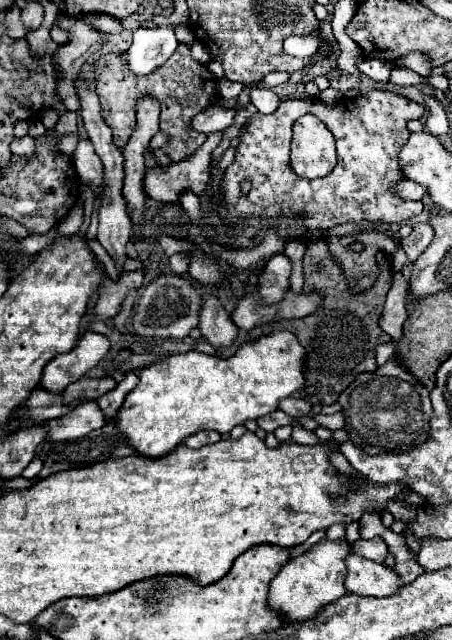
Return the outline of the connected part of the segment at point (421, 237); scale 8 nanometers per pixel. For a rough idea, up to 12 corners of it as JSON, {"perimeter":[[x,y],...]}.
{"perimeter":[[415,224],[413,234],[401,240],[401,248],[409,262],[429,246],[433,228]]}

